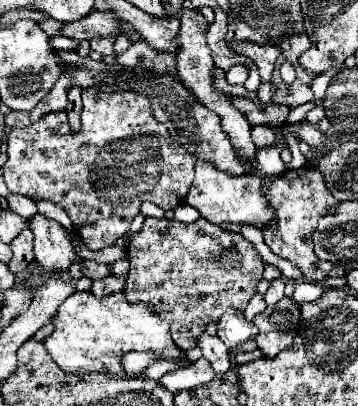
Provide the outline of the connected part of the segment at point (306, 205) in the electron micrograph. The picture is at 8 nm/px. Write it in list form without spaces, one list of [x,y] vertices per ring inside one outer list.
[[[302,166],[298,170],[286,170],[284,176],[278,176],[272,182],[268,204],[276,210],[276,220],[272,220],[272,224],[268,224],[268,228],[262,230],[264,242],[270,246],[270,250],[276,256],[298,266],[302,270],[304,280],[322,282],[328,272],[324,268],[314,270],[314,266],[318,266],[318,258],[312,252],[312,232],[322,216],[336,212],[338,200],[328,192],[320,172],[308,166]]]

